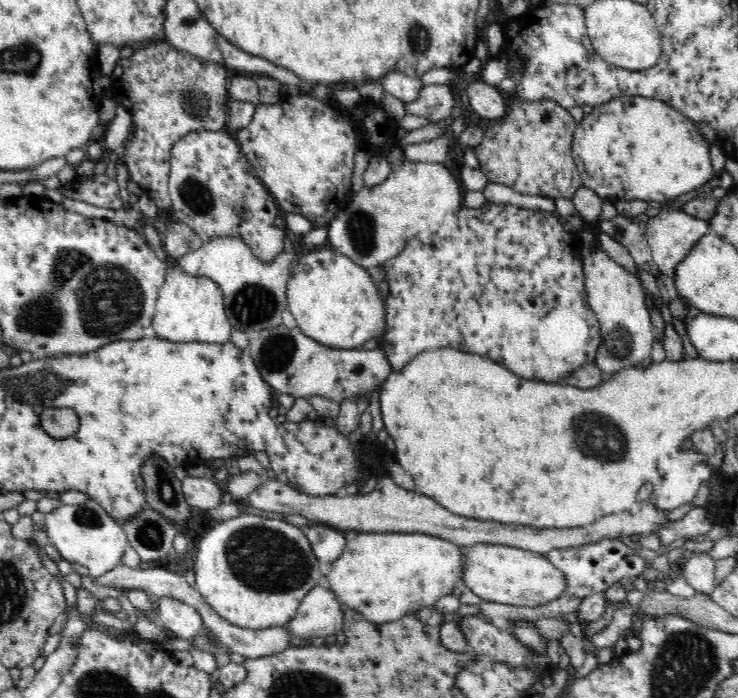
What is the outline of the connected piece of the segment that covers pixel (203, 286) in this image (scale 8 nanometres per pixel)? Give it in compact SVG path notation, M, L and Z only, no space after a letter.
M156 248L156 255L164 261L169 259L169 265L166 280L158 292L151 333L170 342L206 342L208 344L230 342L234 328L227 317L223 292L218 284L205 276L190 276L184 273L175 261L167 256L163 248Z

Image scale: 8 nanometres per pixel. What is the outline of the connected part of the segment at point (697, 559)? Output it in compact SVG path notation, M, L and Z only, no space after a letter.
M706 552L701 554L688 554L687 562L680 566L688 584L695 592L711 596L714 590L714 559Z

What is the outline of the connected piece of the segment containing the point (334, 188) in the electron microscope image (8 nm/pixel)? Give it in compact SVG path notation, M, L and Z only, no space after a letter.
M307 94L292 95L276 104L255 101L254 108L251 124L233 132L240 151L248 159L254 174L272 193L282 214L300 214L311 220L314 228L322 226L328 219L336 216L336 212L346 206L353 196L350 180L354 174L358 124L350 116L340 114L340 111L326 100L317 100Z

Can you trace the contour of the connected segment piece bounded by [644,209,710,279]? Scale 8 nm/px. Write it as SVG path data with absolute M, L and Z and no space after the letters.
M681 209L677 211L660 212L654 217L650 217L645 222L646 241L651 248L653 261L658 266L659 271L666 276L676 277L676 266L688 256L689 252L698 244L702 236L710 232L709 222L700 220L686 214Z

